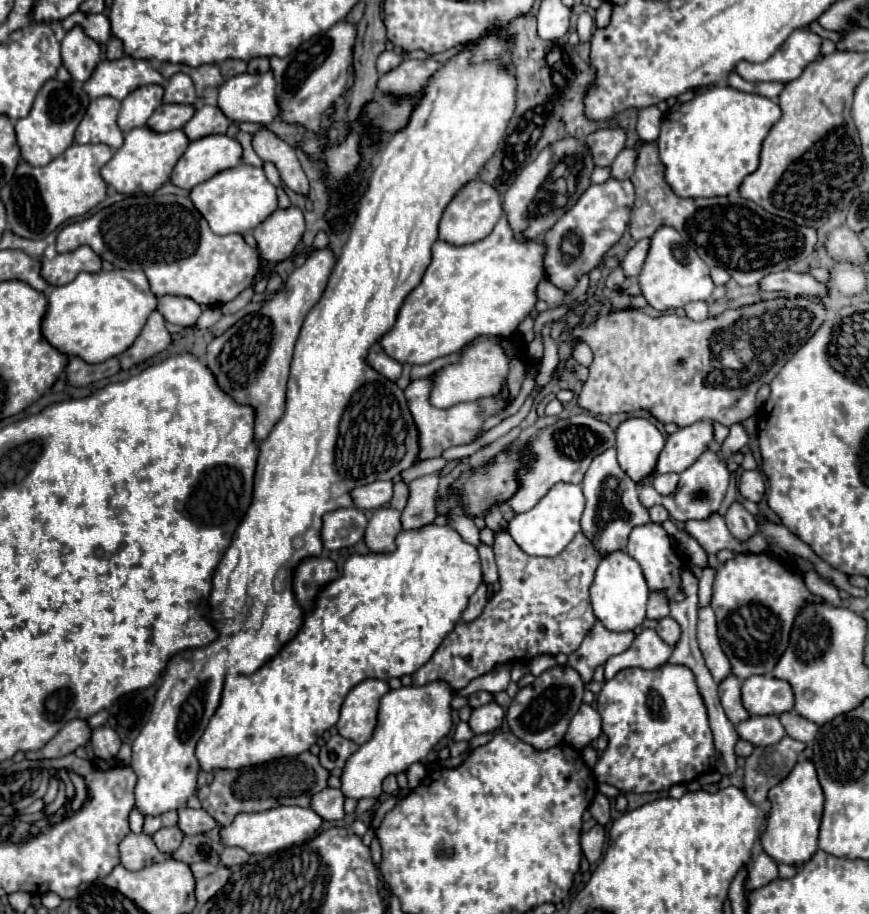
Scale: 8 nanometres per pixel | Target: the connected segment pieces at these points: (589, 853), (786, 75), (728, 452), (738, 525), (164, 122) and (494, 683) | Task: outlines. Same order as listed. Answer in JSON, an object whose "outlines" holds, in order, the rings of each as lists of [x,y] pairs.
{"outlines":[[[[596,824],[592,830],[588,830],[582,836],[582,852],[588,858],[588,862],[594,864],[600,860],[602,848],[604,848],[604,828],[600,824]]],[[[794,30],[786,42],[766,62],[750,64],[746,60],[736,64],[736,72],[748,82],[782,82],[796,80],[804,68],[820,54],[822,38],[814,32]]],[[[734,424],[734,426],[730,426],[730,434],[728,434],[728,438],[724,440],[724,444],[716,448],[716,454],[718,454],[718,458],[720,458],[722,462],[726,462],[732,454],[736,454],[736,452],[738,452],[742,446],[746,446],[746,444],[748,444],[748,434],[746,434],[746,430],[744,430],[740,424]]],[[[732,502],[724,518],[726,518],[728,530],[730,530],[732,536],[738,538],[738,540],[748,540],[752,534],[758,532],[754,516],[752,516],[740,502]]],[[[162,104],[148,120],[148,128],[156,132],[170,132],[176,128],[184,128],[184,124],[194,116],[194,104]]],[[[500,664],[496,670],[480,676],[478,680],[474,678],[464,690],[460,690],[460,694],[462,696],[470,696],[470,694],[474,694],[478,690],[486,690],[486,692],[496,694],[496,692],[506,690],[508,684],[510,684],[510,666],[508,664]]]]}

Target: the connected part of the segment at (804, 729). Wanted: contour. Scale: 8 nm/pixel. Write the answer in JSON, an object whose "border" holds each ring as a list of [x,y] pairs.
{"border":[[[784,712],[780,716],[780,722],[784,726],[788,726],[788,736],[790,738],[798,738],[800,742],[810,742],[816,736],[816,732],[818,732],[818,726],[814,722],[802,718],[796,712]]]}

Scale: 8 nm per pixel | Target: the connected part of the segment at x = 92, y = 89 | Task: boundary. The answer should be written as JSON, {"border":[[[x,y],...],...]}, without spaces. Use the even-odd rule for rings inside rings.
{"border":[[[122,56],[120,60],[102,60],[84,82],[84,92],[90,98],[112,96],[116,100],[124,100],[138,86],[162,82],[162,74],[146,60]]]}

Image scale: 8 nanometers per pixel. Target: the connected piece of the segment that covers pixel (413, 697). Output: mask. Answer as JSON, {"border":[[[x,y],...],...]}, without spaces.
{"border":[[[444,680],[390,690],[380,702],[378,726],[372,740],[362,744],[344,766],[342,792],[346,798],[378,798],[382,794],[382,780],[388,774],[400,774],[414,762],[424,760],[438,740],[452,728],[452,698],[454,690]]]}

